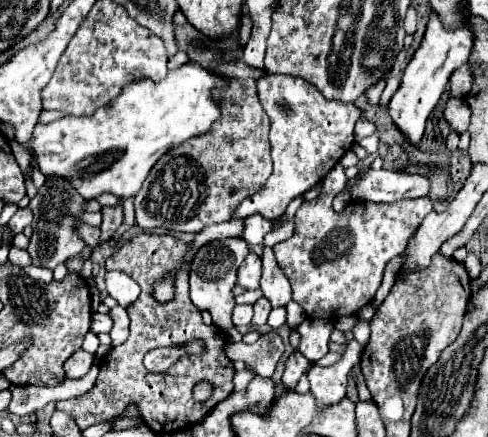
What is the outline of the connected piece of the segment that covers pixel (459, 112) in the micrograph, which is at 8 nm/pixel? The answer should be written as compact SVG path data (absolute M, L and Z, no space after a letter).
M450 97L446 107L444 107L444 113L446 113L446 121L450 123L450 129L456 131L458 135L462 135L468 129L470 107L462 97Z

